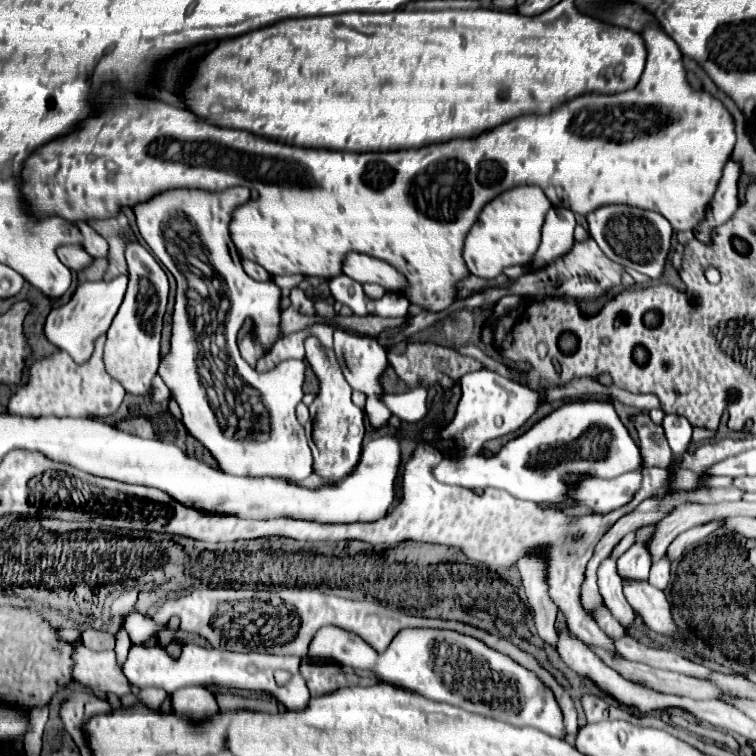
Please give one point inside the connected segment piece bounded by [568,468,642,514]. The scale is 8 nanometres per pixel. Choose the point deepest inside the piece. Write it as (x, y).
(602, 496)

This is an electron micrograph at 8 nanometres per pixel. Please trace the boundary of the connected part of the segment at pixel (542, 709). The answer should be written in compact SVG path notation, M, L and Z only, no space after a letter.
M324 626L310 644L310 656L332 658L342 666L370 670L384 682L422 694L424 698L458 706L466 712L490 716L512 726L532 726L550 736L564 738L562 712L554 694L508 656L488 648L476 638L462 636L452 630L406 628L396 634L386 652L378 654L360 636L336 626Z

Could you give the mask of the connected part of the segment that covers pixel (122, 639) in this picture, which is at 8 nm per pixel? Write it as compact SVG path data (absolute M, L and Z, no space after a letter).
M120 628L120 630L118 630L118 634L116 634L116 648L114 648L118 664L122 664L122 662L124 662L124 652L128 652L128 648L130 648L128 634L126 634L126 632Z

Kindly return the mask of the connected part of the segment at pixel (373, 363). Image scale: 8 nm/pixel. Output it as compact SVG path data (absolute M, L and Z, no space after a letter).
M335 330L333 335L333 348L338 358L338 364L342 366L342 372L348 380L348 384L366 394L366 406L364 406L364 412L366 412L366 418L368 422L372 424L372 428L382 428L388 424L392 412L388 410L388 406L382 402L382 394L384 394L384 388L382 388L382 374L384 370L388 368L388 360L386 360L386 350L382 348L378 340L370 338L368 336L339 336L339 330Z

